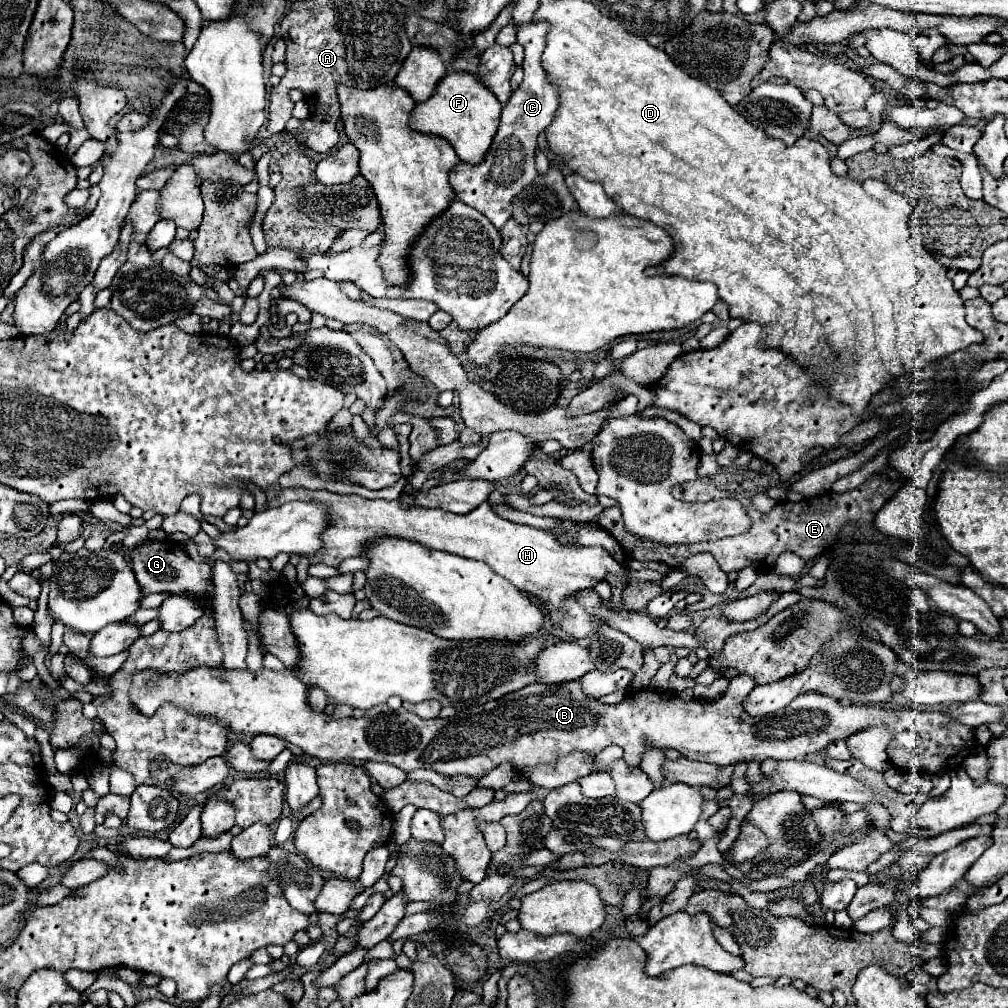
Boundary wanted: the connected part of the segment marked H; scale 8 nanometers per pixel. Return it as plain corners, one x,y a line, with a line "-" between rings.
282,488
280,494
274,500
266,502
266,508
280,506
290,500
316,500
322,504
328,504
328,510
332,512
332,524
328,524
328,530
324,530
324,548
313,556
301,555
300,562
296,566
297,582
301,585
308,577
307,569
312,564
328,564
328,566
340,566
342,560
350,556
362,556
366,546
378,538
404,538
412,542
420,542
426,548
432,550
444,550
462,558
482,560
494,572
504,576
508,582
512,582
516,588
520,588
526,594
536,594
542,600
546,600
556,616
556,610
560,602
584,588
594,588
598,582
608,580
612,574
614,578
620,578
624,584
630,580
646,580
646,582
662,582
664,576
656,570
640,570
634,572
628,566
616,562
606,548
602,546
572,546
572,544
560,544
552,532
538,530
526,524
516,524
506,518
500,518
490,502
480,504
480,508
458,516
444,510
428,510
428,508
410,508
404,510
398,500
366,500
356,494
332,494
328,490
306,490
306,488

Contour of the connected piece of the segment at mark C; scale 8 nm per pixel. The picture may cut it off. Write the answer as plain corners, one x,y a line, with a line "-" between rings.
546,22
520,24
518,44
522,44
524,52
526,52
524,66
522,66
524,82
520,84
518,90
512,92
508,104
502,108
502,120
500,120
498,132
492,140
492,146
486,154
486,160
476,166
460,162
450,174
450,184
456,192
456,200
462,200
464,204
476,208
498,230
512,216
512,200
516,198
516,194
538,176
538,172
534,168
536,138
542,130
546,130
550,126
550,122
558,110
556,88
546,80
546,72
542,70
542,64
540,64
546,32
548,32

